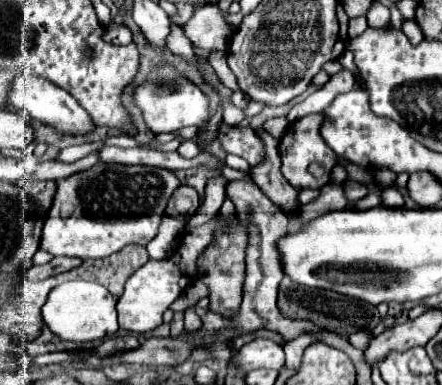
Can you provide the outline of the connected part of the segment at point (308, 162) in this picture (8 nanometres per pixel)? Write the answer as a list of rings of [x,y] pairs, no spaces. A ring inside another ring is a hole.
[[[306,115],[288,125],[288,147],[282,149],[281,172],[286,181],[296,189],[320,189],[328,183],[330,171],[336,165],[336,153],[320,137],[322,115]]]

